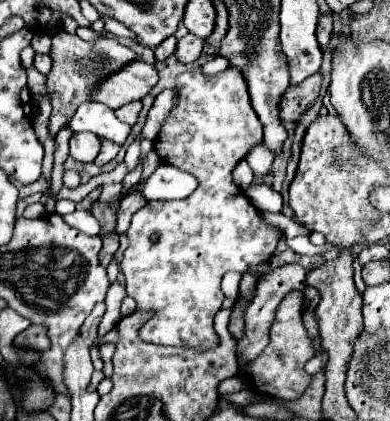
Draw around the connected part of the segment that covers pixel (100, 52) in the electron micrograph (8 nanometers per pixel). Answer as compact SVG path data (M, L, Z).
M57 33L52 37L50 53L52 57L52 69L46 75L46 87L52 101L52 115L50 115L50 137L56 137L56 133L68 125L72 119L72 113L76 113L78 105L84 101L92 101L92 89L104 81L104 77L116 73L116 69L122 69L128 65L128 61L136 59L136 53L128 49L126 45L120 45L116 39L100 37L96 41L84 41L78 35L72 33Z

